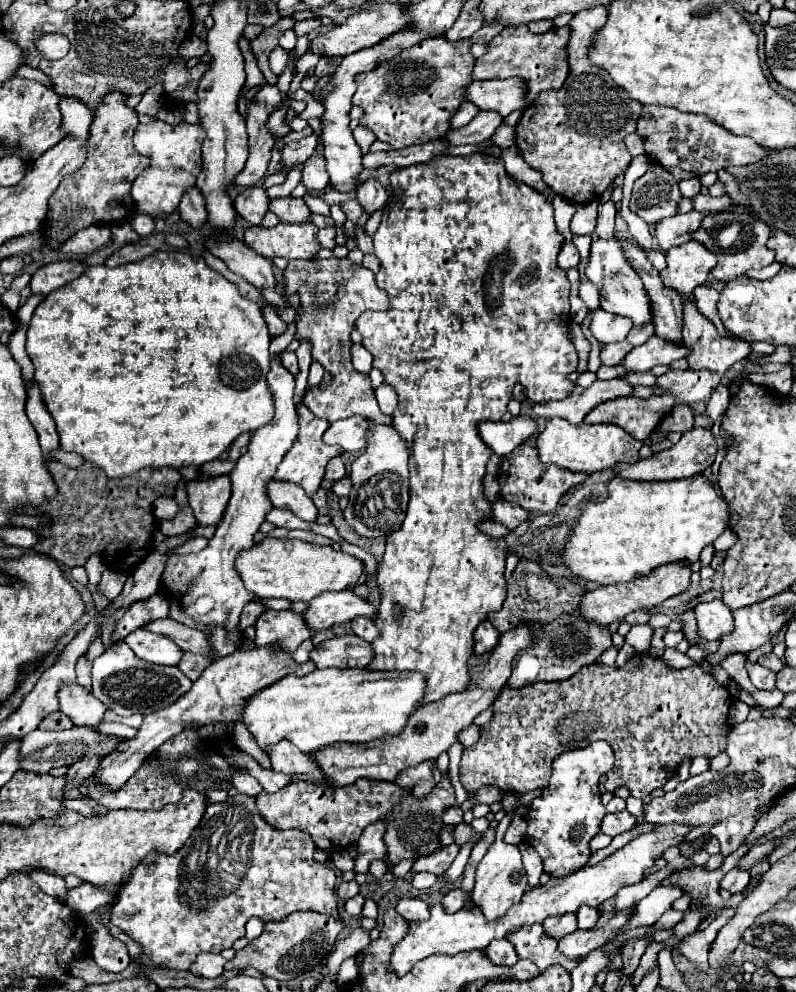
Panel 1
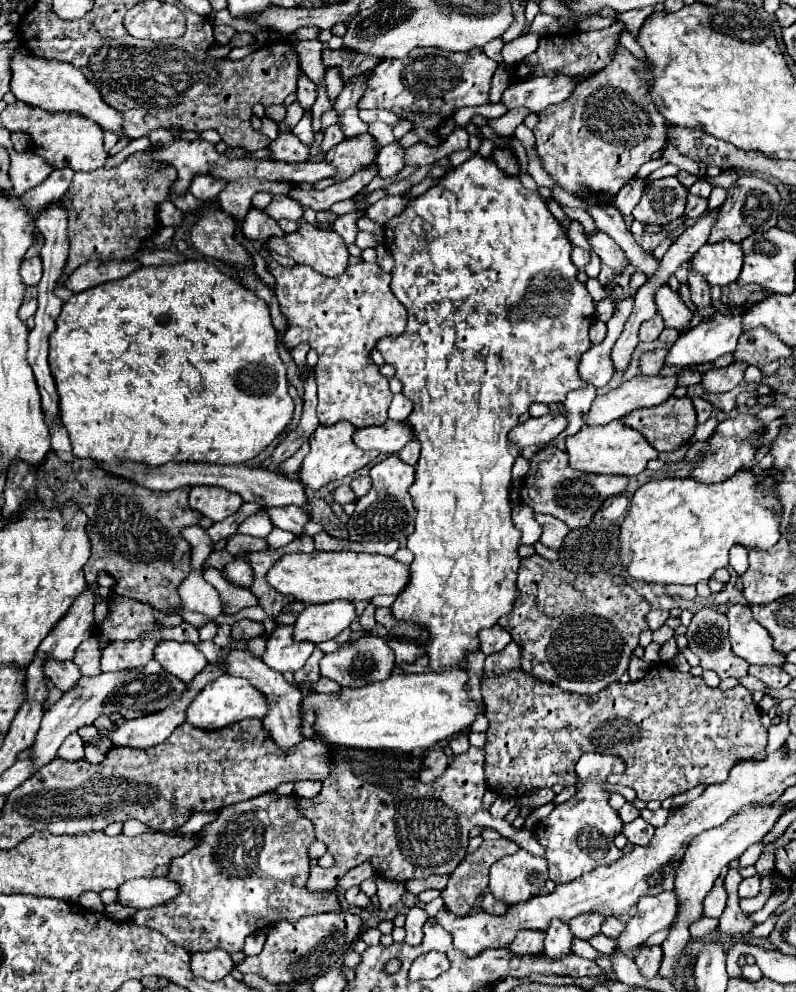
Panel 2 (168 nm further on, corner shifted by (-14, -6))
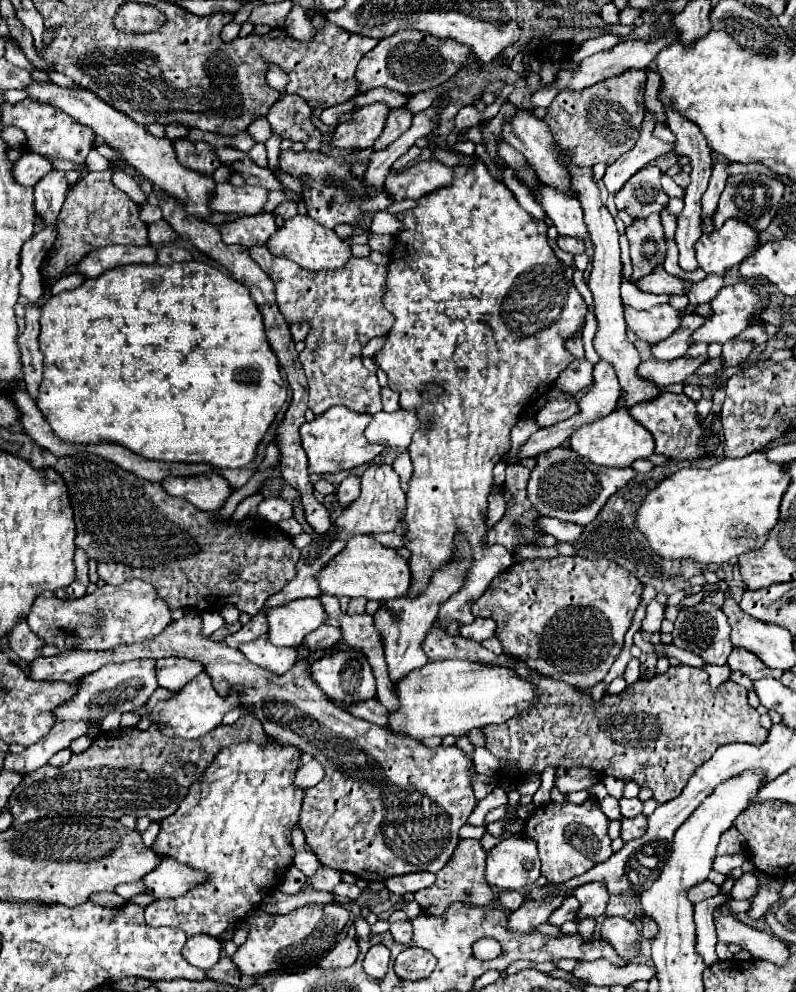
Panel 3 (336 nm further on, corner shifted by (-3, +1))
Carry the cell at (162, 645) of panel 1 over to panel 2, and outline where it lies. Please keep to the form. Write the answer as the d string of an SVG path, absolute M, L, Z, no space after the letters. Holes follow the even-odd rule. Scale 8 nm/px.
M159 641L155 645L155 659L167 673L179 677L185 683L189 683L207 665L203 653L199 653L193 643L179 641Z

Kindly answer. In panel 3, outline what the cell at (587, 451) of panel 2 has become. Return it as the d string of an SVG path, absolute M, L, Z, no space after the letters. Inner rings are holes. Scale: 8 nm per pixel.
M618 408L612 414L608 414L608 418L602 418L598 422L592 422L576 430L576 434L572 434L570 438L570 448L598 466L624 468L624 466L632 466L634 460L650 458L654 454L654 436L630 416L628 408L624 410Z

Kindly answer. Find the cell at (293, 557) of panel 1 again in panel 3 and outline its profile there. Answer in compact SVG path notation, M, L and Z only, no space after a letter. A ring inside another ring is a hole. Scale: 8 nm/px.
M354 536L348 546L316 576L324 594L346 596L346 598L368 598L368 600L392 600L408 596L410 566L394 548L382 546L372 536Z

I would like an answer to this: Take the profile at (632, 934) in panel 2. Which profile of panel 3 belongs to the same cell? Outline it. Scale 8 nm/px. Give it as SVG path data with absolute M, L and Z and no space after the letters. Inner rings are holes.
M706 880L706 882L698 884L698 886L694 886L694 888L688 892L688 898L690 898L690 902L698 902L698 900L706 900L706 898L716 896L716 894L718 894L718 886L716 886L714 882Z

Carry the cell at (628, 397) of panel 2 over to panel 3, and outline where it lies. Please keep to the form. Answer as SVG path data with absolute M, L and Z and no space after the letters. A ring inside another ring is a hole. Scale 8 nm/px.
M702 354L698 358L680 356L672 362L660 362L658 358L650 358L638 366L638 374L664 388L674 382L684 382L690 374L694 374L698 370L698 366L706 364L708 360L710 360L708 354Z

